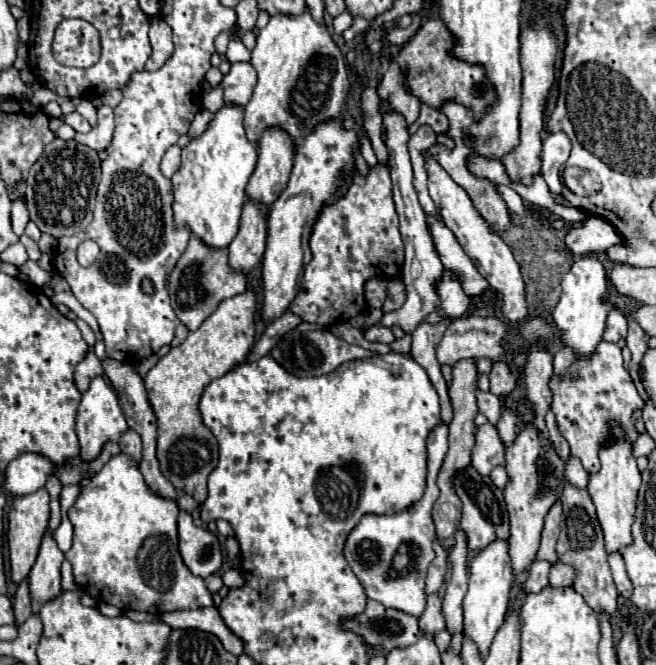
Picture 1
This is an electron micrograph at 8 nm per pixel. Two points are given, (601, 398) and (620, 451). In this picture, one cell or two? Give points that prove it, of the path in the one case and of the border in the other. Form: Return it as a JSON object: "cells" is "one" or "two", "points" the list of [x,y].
{"cells":"two","points":[[599,469],[599,452],[601,448],[615,440],[611,432],[611,424],[613,422],[619,425],[619,428],[623,431],[623,438],[633,446]]}

